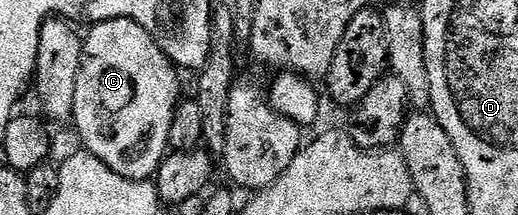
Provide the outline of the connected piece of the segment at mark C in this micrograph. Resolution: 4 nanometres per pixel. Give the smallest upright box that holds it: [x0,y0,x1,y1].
[73,20,181,181]

